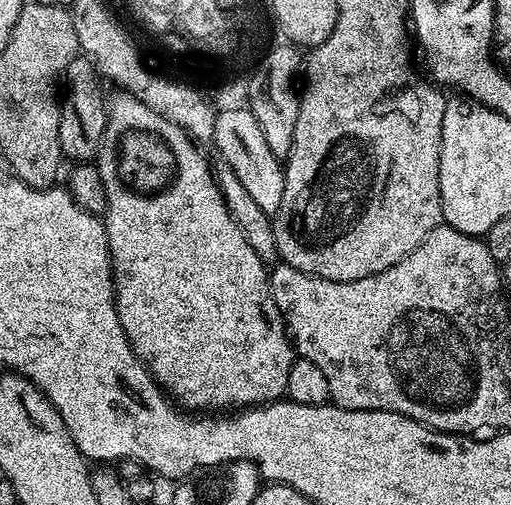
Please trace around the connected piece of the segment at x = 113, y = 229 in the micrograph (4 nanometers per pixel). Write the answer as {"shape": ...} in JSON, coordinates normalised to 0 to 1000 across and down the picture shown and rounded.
{"shape":[[[239,180],[223,202],[213,202],[207,224],[207,257],[192,279],[188,325],[196,354],[204,354],[207,418],[204,444],[207,471],[215,475],[215,531],[223,537],[223,606],[231,610],[235,648],[262,691],[262,701],[286,723],[319,778],[342,802],[364,814],[472,814],[499,802],[526,802],[532,794],[560,786],[564,735],[579,713],[577,693],[552,638],[548,616],[528,582],[528,550],[523,527],[493,497],[493,481],[477,473],[477,457],[454,434],[442,398],[427,374],[421,337],[411,335],[403,311],[393,303],[378,271],[356,250],[307,224],[295,208]]]}

